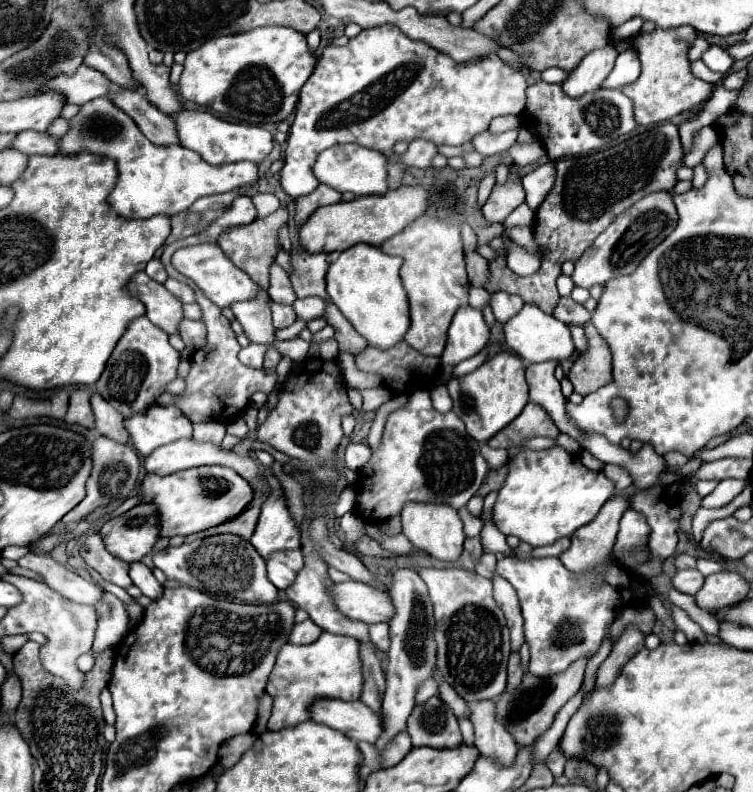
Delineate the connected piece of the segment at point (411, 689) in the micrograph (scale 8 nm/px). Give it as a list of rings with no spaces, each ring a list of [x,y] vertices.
[[[397,569],[393,571],[393,583],[389,587],[389,595],[395,603],[395,615],[389,621],[389,637],[391,647],[387,651],[387,691],[383,697],[383,717],[385,717],[385,731],[375,743],[377,747],[383,747],[391,737],[405,731],[405,721],[413,711],[415,705],[415,689],[423,679],[429,679],[435,667],[435,619],[433,619],[433,607],[429,601],[427,585],[423,579],[411,571],[411,569]]]

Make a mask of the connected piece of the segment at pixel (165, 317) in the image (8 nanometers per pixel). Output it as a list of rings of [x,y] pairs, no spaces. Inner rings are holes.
[[[137,273],[129,283],[129,291],[145,303],[145,315],[149,317],[149,321],[153,321],[169,335],[179,333],[179,323],[183,319],[183,303],[175,299],[175,295],[171,295],[165,285],[155,283],[151,277],[147,277],[147,273]]]

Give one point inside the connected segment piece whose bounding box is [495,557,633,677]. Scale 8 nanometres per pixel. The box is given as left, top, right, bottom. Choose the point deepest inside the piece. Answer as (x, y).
(566, 617)

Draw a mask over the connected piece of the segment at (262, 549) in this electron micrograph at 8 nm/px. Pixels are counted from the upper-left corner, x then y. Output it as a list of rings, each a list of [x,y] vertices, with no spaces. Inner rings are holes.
[[[273,475],[265,477],[271,485],[271,493],[265,499],[259,515],[259,523],[251,537],[251,545],[267,559],[271,553],[281,549],[299,549],[299,527],[289,513],[289,507],[283,497],[283,487]]]

